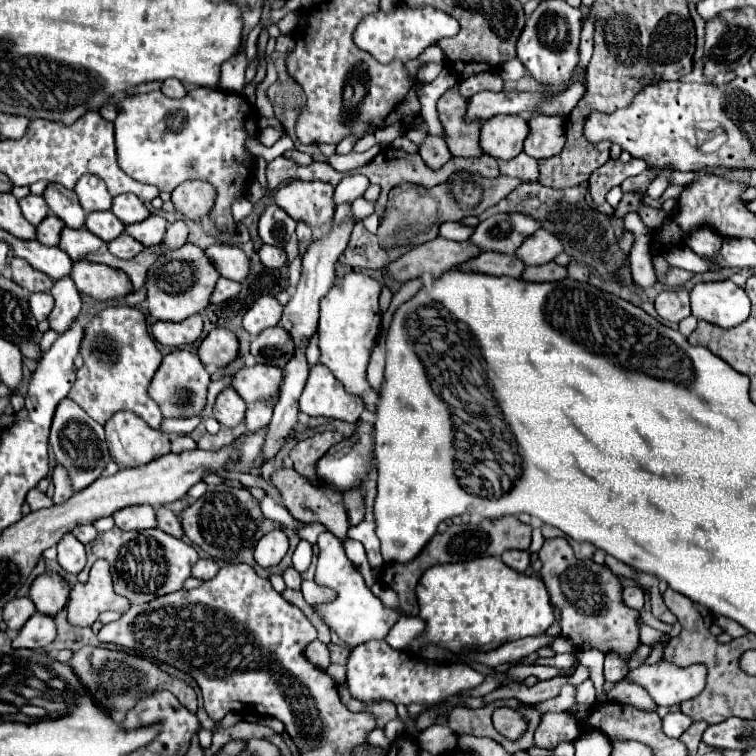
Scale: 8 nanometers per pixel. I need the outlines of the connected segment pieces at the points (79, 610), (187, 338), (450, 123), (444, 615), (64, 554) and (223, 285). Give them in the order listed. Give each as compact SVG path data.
M96 560L86 584L76 584L68 600L68 618L74 626L92 626L94 620L106 612L116 610L124 614L130 608L130 600L114 592L110 564Z
M194 314L182 322L154 322L152 326L152 336L162 346L170 346L170 348L192 344L200 338L200 334L202 334L200 314Z
M456 86L446 90L438 100L438 114L446 130L446 144L452 156L480 158L482 156L482 150L478 146L480 122L466 124L462 118L464 112L466 112L466 98L458 94Z
M496 556L438 564L420 578L416 594L420 618L428 624L422 640L440 644L452 652L492 650L510 640L544 634L554 624L554 608L544 582L538 576L512 570Z
M66 532L60 542L58 542L58 562L60 566L70 572L70 574L78 574L84 564L86 564L86 550L84 550L84 544L72 534L72 532Z
M218 278L210 302L212 302L212 304L220 304L220 302L224 302L224 300L234 298L238 292L240 292L240 284L238 284L238 282L228 280L228 278Z

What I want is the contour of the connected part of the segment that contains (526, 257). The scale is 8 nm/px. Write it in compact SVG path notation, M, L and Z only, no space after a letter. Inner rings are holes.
M536 230L536 234L528 236L522 246L516 250L516 256L526 262L526 266L540 266L550 262L556 254L562 252L562 244L554 234L546 230Z

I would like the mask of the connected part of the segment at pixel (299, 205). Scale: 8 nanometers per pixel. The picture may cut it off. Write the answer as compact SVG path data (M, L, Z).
M292 180L272 194L274 202L282 206L296 222L306 222L312 228L326 228L334 216L334 186L326 182Z

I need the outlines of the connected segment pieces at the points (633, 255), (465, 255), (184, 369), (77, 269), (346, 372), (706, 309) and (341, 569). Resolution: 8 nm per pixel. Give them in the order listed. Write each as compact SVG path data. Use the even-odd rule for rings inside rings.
M628 212L622 216L624 220L624 226L626 230L630 230L636 238L634 242L634 248L630 252L630 266L632 266L632 278L638 286L642 288L650 288L654 286L658 280L656 280L656 274L654 274L654 268L652 268L652 254L650 254L650 236L652 236L652 230L646 228L640 220L638 214L634 212Z
M438 236L426 244L414 246L398 260L386 264L384 274L388 274L392 280L400 284L412 278L422 278L424 274L440 278L444 272L474 258L476 254L480 254L480 250L474 250L470 242L454 242Z
M174 350L164 356L148 388L148 394L160 406L164 418L190 418L204 412L208 384L210 384L210 374L204 370L200 358L188 350Z
M90 260L72 262L70 278L84 294L96 300L120 298L132 292L132 284L126 272L110 268L108 264L94 264Z
M348 272L342 278L340 286L332 286L332 290L320 300L320 362L330 368L330 372L346 386L346 390L362 396L366 410L374 410L376 406L376 394L366 382L366 362L370 358L374 338L378 338L378 324L382 320L382 312L378 308L380 290L382 286L370 276L364 276L360 272Z
M732 280L700 282L690 292L692 316L720 328L732 328L750 314L750 300Z
M324 532L318 536L318 548L320 548L320 554L318 554L314 582L318 586L332 588L336 592L336 598L326 604L314 604L314 612L320 614L322 622L328 624L330 630L334 630L338 634L338 638L352 648L360 646L362 642L384 640L386 634L390 632L392 624L398 618L394 614L394 610L384 608L382 602L372 594L372 590L366 586L362 574L356 570L356 566L344 554L342 542L332 532Z

